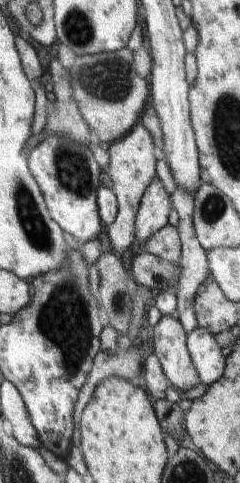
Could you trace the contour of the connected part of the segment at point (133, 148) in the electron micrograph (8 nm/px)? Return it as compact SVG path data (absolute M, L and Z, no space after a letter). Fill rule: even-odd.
M139 122L133 126L133 129L126 136L112 143L108 150L111 159L107 174L111 178L112 192L117 198L118 210L116 218L109 226L107 233L111 247L116 252L124 252L128 248L137 247L135 233L136 215L146 187L157 176L156 163L159 155L149 131Z

